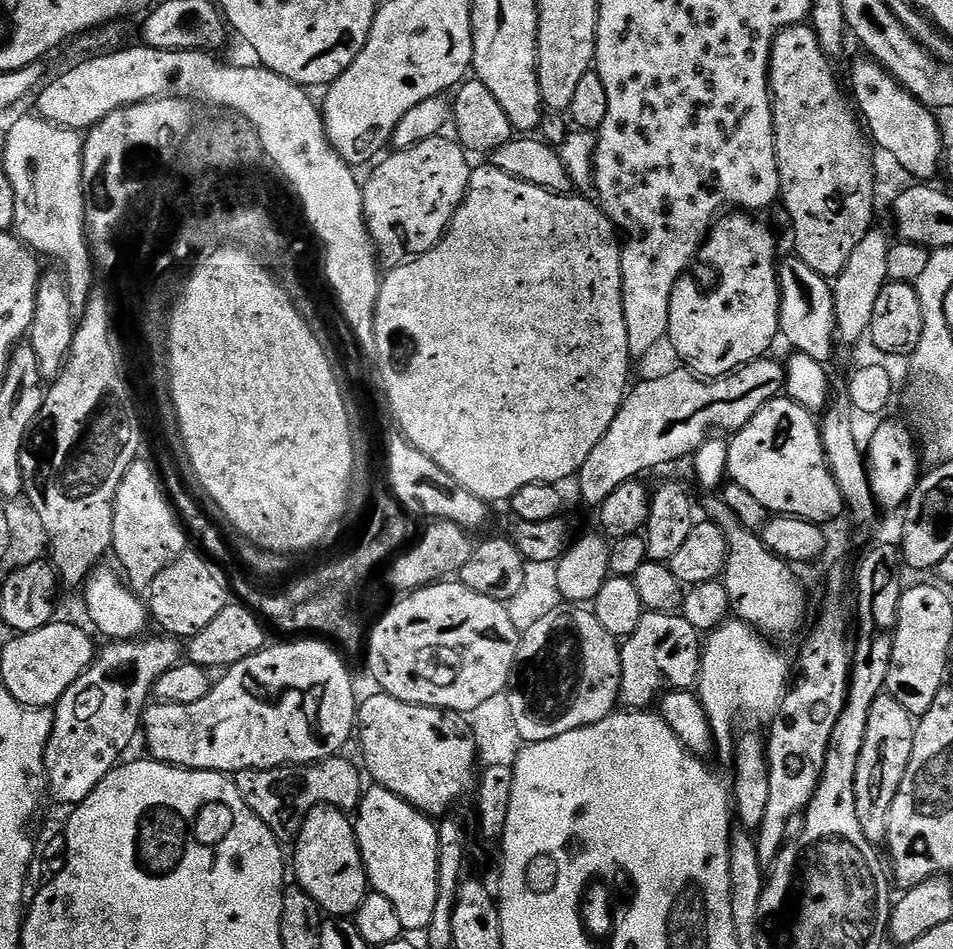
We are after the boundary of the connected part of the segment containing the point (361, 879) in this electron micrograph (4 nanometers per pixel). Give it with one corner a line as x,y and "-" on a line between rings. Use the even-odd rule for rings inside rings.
327,806
308,813
300,826
300,835
294,841
296,853
290,856
291,867
292,864
296,867
295,883
332,918
351,917
370,891
368,871
360,856
353,821
344,816
347,815
341,809

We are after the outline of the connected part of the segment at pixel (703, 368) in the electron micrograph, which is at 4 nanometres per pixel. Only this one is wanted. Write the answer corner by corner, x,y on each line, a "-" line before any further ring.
725,214
712,225
712,230
708,234
708,239
704,241
699,254
701,261
705,260
708,264
713,264
720,271
720,292
703,292
696,285
696,280
692,274
685,274
680,277
679,282
674,286
674,294
670,294
670,322
668,323
667,343
672,343
672,348
685,360
687,367
695,375
701,378
719,378
726,376
730,372
742,368
746,364
753,364
755,360
769,355
768,347
775,340
778,340
780,331
780,277
778,275
778,255
776,256
776,240
772,237
772,232
764,224
756,221
757,217
752,214

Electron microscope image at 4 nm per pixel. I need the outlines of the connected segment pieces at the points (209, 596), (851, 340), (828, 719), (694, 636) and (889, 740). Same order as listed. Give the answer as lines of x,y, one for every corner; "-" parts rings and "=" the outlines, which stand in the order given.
185,550
177,560
170,562
170,566
166,566
166,570
162,570
162,574
158,574
158,578
154,578
154,582
146,589
146,596
148,596
146,605
151,619
155,623
157,620
165,628
161,629
172,638
181,638
180,636
191,638
198,635
230,603
230,588
226,580
220,577
220,572
216,569
219,567
207,555
201,554
199,551
197,551
198,553
192,551
=
880,226
873,227
871,232
854,246
854,254
850,254
850,262
842,270
842,274
834,277
832,297
834,298
834,314
836,315
835,339
844,344
856,344
869,335
874,305
878,303
878,294
882,294
885,284
889,283
887,260
892,244
=
828,600
821,606
816,625
801,646
800,657
794,660
794,679
770,721
772,729
766,732
770,798
762,826
754,832
758,862
766,870
772,867
789,839
786,822
801,815
818,790
830,738
848,700
848,679
852,673
848,610
850,614
849,606
840,600
=
645,611
636,629
620,644
620,665
622,678
620,679
619,703
628,710
648,710
659,701
666,692
673,692
679,688
691,689
700,678
700,654
702,651
701,633
686,622
686,618
676,612
=
882,694
870,706
866,722
866,738
858,758
858,774
854,778
854,798
858,810
858,822
862,825
862,834
871,844
880,846
888,839
890,806
894,806
894,794
906,778
906,766
910,766
910,754
914,750
914,718
898,702
898,698

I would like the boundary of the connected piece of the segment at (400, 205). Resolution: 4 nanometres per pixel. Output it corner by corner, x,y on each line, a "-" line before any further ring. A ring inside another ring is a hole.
443,135
431,136
413,148
385,155
368,181
363,181
364,221
385,265
400,266
413,258
423,258
446,235
448,225
461,211
474,168
468,165
469,153
455,139
444,139

